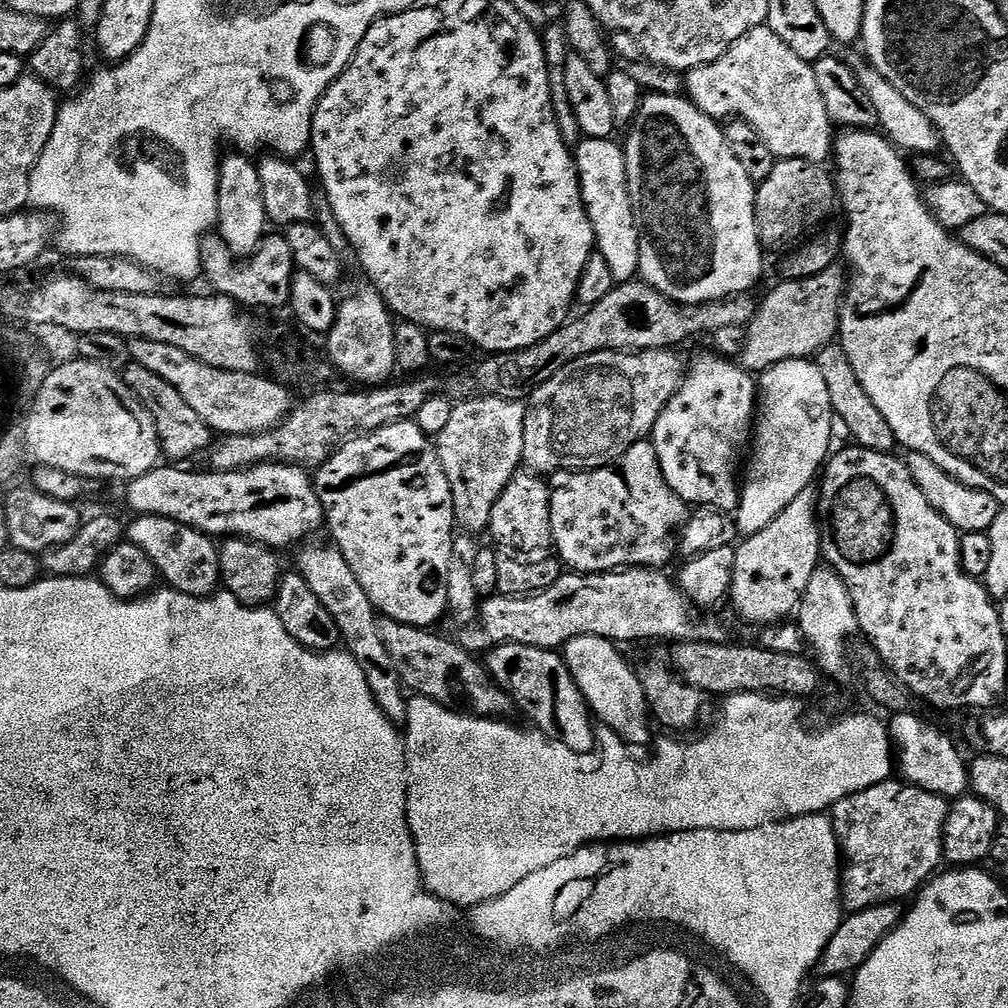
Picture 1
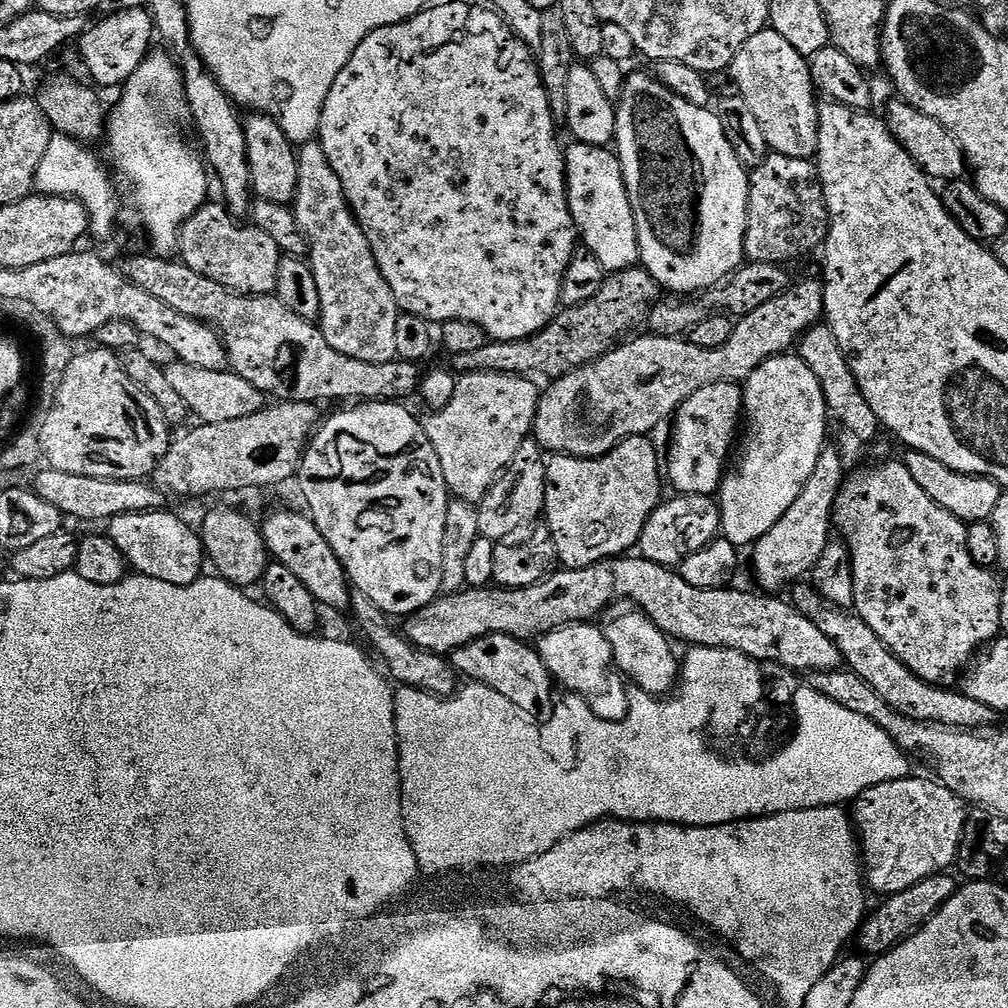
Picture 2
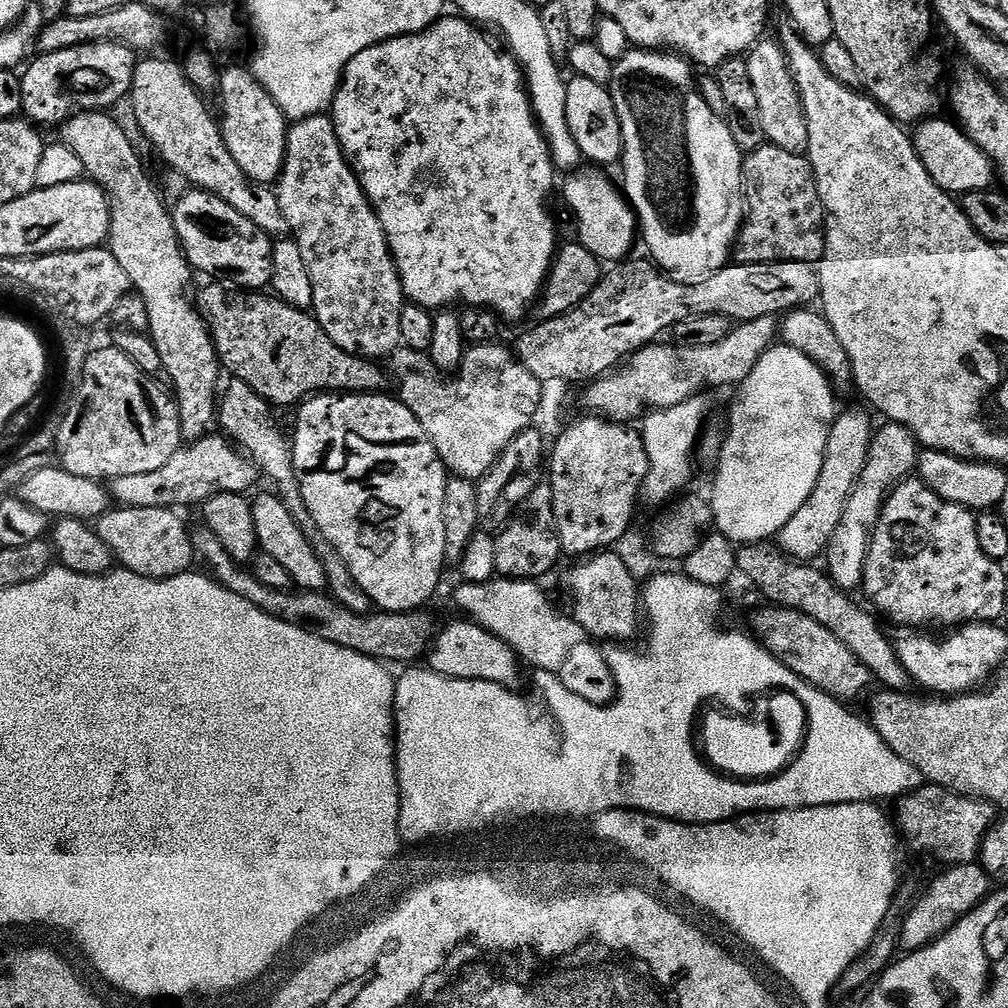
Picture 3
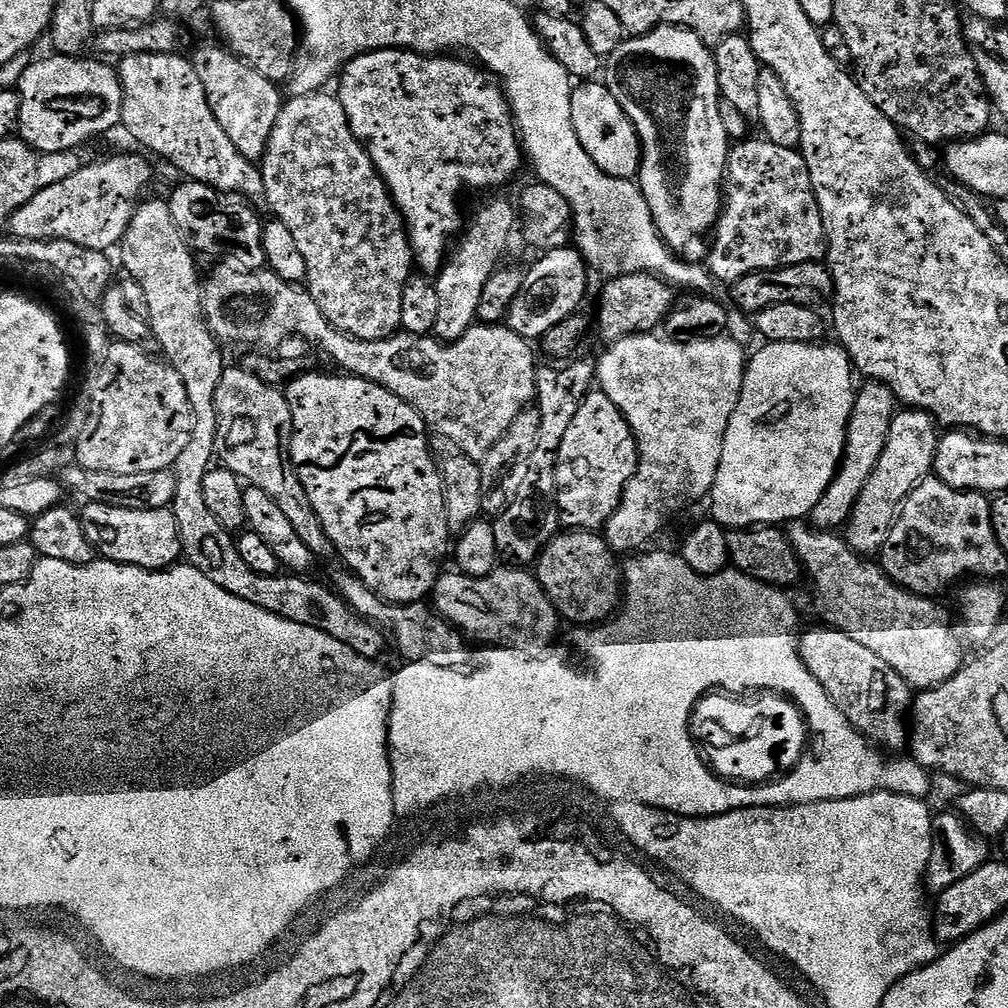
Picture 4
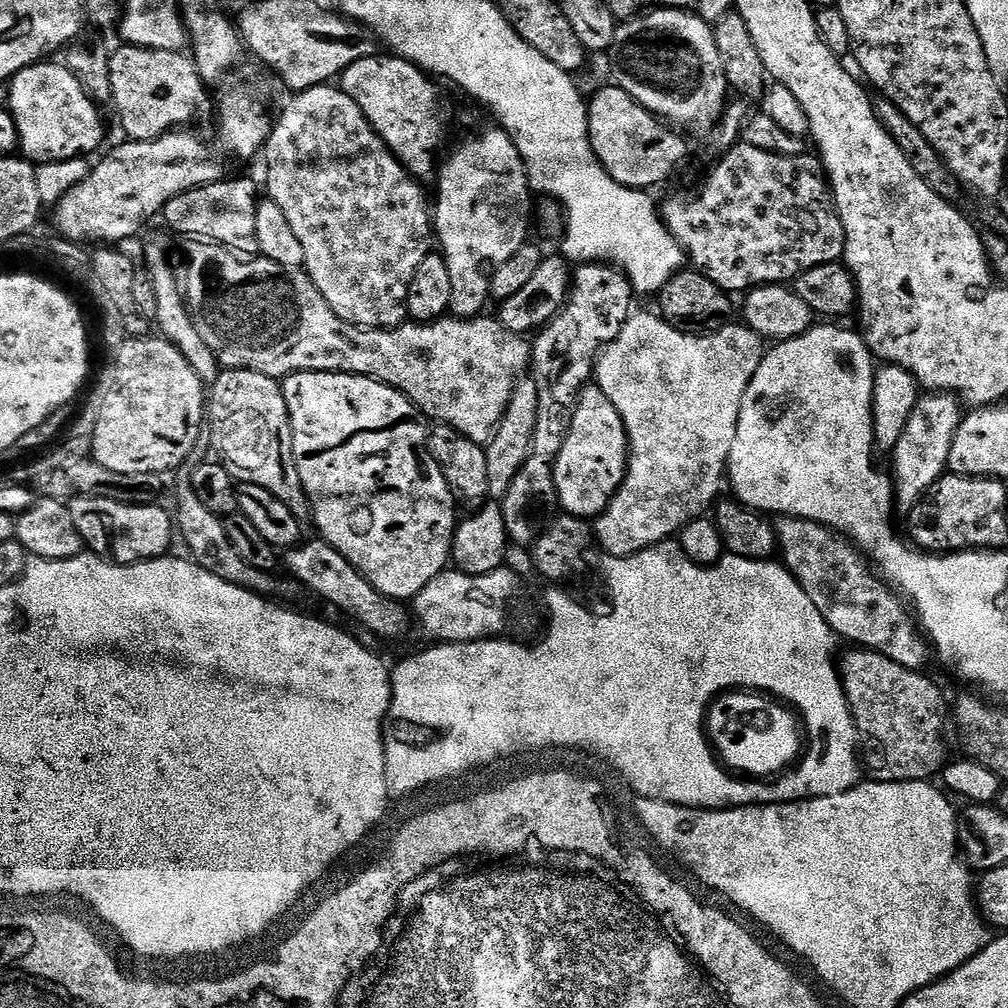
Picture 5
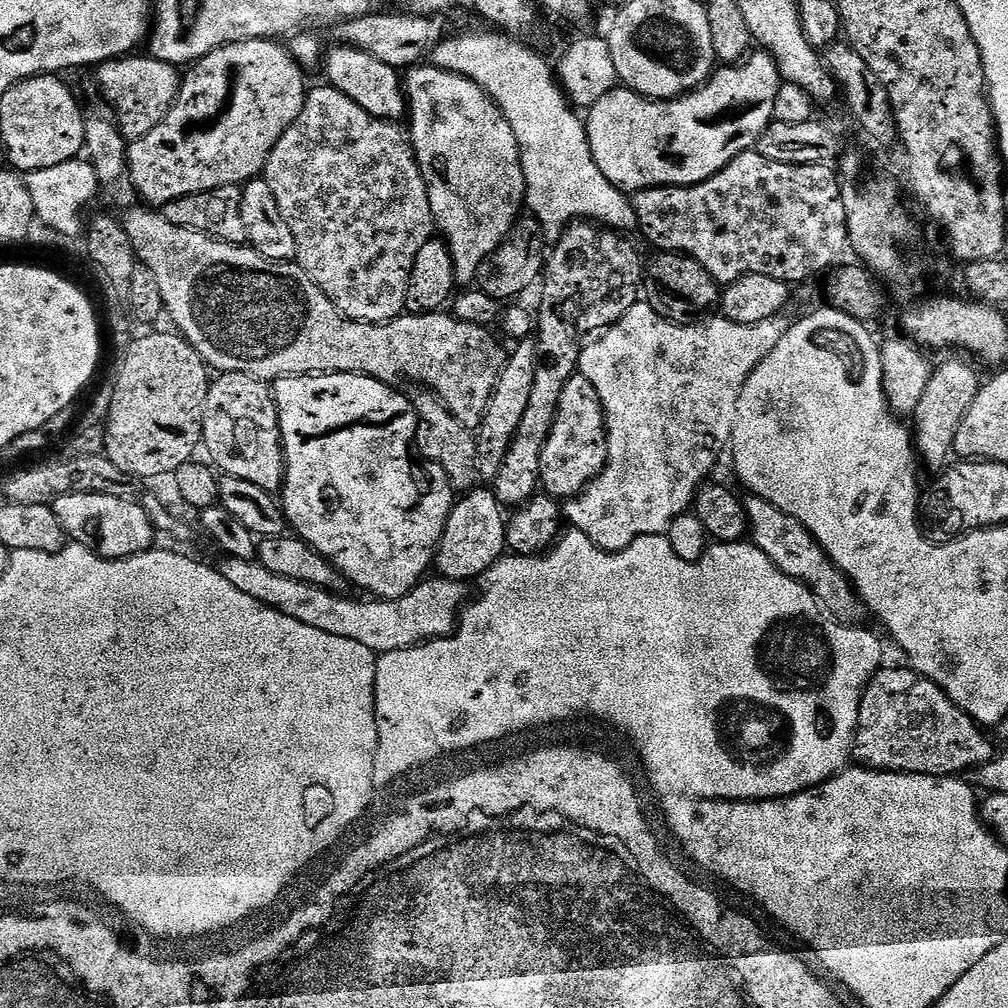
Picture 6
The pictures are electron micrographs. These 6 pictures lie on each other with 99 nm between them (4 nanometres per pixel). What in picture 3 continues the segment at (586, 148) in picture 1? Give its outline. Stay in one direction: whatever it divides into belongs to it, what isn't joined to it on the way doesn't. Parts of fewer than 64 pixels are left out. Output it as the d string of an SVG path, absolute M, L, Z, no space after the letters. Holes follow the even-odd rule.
M582 166L567 173L560 191L576 218L577 241L602 262L614 264L623 261L631 252L638 236L638 221L624 194L601 173L601 169Z

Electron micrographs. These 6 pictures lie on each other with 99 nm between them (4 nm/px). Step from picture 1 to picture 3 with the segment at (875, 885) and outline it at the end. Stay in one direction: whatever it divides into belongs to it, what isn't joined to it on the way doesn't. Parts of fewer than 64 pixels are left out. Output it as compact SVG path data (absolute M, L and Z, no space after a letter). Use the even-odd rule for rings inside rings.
M928 784L906 792L895 801L895 819L903 839L916 852L936 852L944 864L951 866L975 861L980 855L982 838L990 830L998 812L988 801L971 796L961 796L959 792Z

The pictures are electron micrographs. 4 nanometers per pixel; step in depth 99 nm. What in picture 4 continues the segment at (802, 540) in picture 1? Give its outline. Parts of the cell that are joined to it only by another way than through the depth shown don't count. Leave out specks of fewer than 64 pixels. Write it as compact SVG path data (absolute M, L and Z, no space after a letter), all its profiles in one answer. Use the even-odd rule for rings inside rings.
M868 382L857 391L856 401L850 414L844 457L840 459L840 469L830 482L826 494L814 506L810 520L817 528L840 530L847 525L852 516L854 506L862 494L862 486L874 474L874 466L878 466L878 458L882 458L882 450L886 446L886 434L890 434L890 422L898 411L896 395L885 384Z

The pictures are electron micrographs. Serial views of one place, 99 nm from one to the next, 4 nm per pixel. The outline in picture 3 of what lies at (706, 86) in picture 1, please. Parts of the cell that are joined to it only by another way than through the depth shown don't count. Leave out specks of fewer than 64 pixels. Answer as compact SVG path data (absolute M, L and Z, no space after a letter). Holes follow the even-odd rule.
M761 39L752 45L746 59L754 94L758 94L758 110L762 110L762 126L767 143L777 144L782 150L803 153L808 147L808 120L800 101L800 91L788 65L788 55L775 39Z

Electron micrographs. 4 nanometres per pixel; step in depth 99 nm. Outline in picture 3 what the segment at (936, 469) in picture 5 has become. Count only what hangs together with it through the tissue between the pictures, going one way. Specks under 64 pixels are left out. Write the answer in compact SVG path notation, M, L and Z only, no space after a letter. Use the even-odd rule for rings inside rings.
M884 422L873 431L870 450L866 454L866 466L846 498L846 510L834 529L834 538L830 538L826 549L828 564L826 571L830 579L845 590L859 589L864 583L864 567L868 557L868 543L872 540L872 530L884 509L884 503L892 495L893 488L902 480L907 480L916 472L916 460L922 451L916 436L905 424Z

